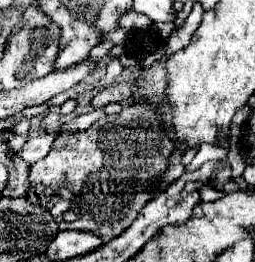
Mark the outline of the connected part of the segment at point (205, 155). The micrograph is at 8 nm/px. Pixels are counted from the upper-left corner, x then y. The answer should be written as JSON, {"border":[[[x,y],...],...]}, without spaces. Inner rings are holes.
{"border":[[[202,144],[199,147],[194,159],[185,166],[185,172],[197,170],[208,161],[220,161],[227,157],[229,148],[223,148],[216,145]]]}

